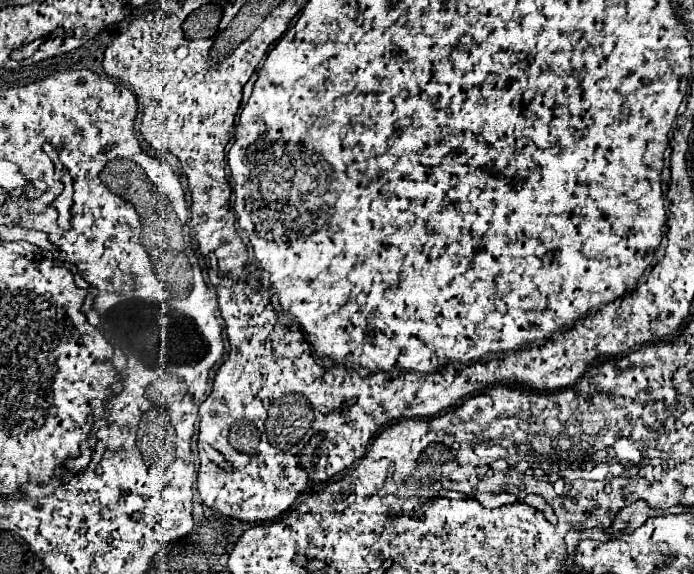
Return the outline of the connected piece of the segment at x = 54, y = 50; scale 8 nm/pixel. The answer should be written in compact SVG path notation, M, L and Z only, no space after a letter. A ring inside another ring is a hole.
M47 35L46 37L48 38L36 53L30 58L22 61L22 66L58 56L62 53L66 53L66 51L72 51L72 49L76 49L76 47L80 47L80 45L82 45L80 41L76 41L78 37L62 37L62 39L60 39L60 37L55 39L49 38L50 36Z

